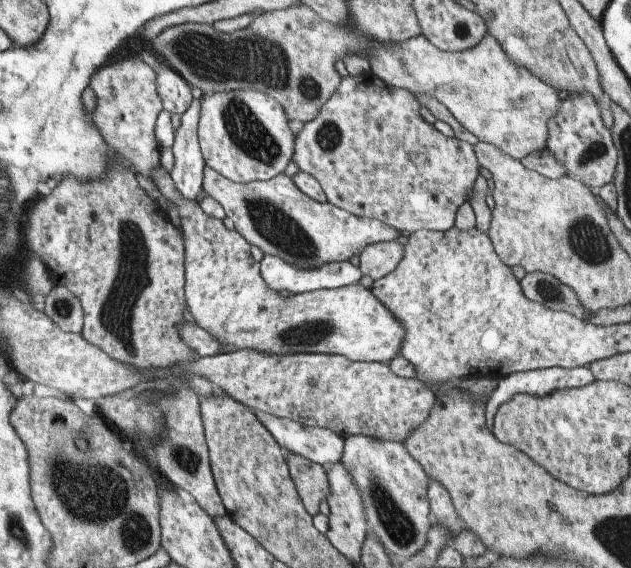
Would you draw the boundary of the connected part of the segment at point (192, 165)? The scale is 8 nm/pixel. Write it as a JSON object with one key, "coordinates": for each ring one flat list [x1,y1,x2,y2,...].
{"coordinates":[[200,98,193,99,188,109,180,115,180,125,173,133,171,145,174,163,169,175,174,189,186,201,196,201,202,189,205,165,196,137,199,109]]}

